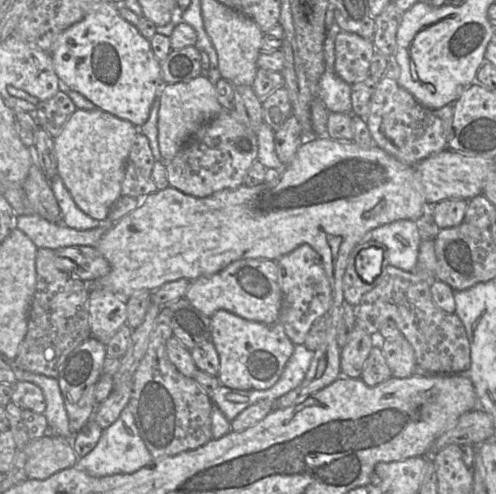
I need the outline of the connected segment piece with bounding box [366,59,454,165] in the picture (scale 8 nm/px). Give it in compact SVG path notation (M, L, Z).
M390 59L390 66L377 83L366 117L373 144L407 165L416 165L425 158L447 148L447 137L453 117L453 104L432 109L421 104L398 81L400 68Z

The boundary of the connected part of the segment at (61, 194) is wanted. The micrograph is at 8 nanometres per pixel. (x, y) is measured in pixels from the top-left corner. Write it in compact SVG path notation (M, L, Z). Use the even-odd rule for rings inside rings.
M58 174L50 180L50 186L61 210L61 221L66 226L75 230L90 230L102 224L79 209Z

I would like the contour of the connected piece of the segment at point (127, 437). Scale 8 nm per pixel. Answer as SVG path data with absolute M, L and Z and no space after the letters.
M126 406L119 418L104 429L96 447L78 459L75 467L91 476L103 477L114 474L129 474L140 470L153 460L153 456L142 440L131 407Z

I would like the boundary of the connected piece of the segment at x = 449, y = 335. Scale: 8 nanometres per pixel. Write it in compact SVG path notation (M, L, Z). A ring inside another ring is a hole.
M387 265L380 281L356 307L356 323L369 335L375 335L385 321L393 321L413 347L416 363L422 368L440 375L466 373L470 366L470 344L465 328L455 313L446 313L435 305L430 285L426 275Z

